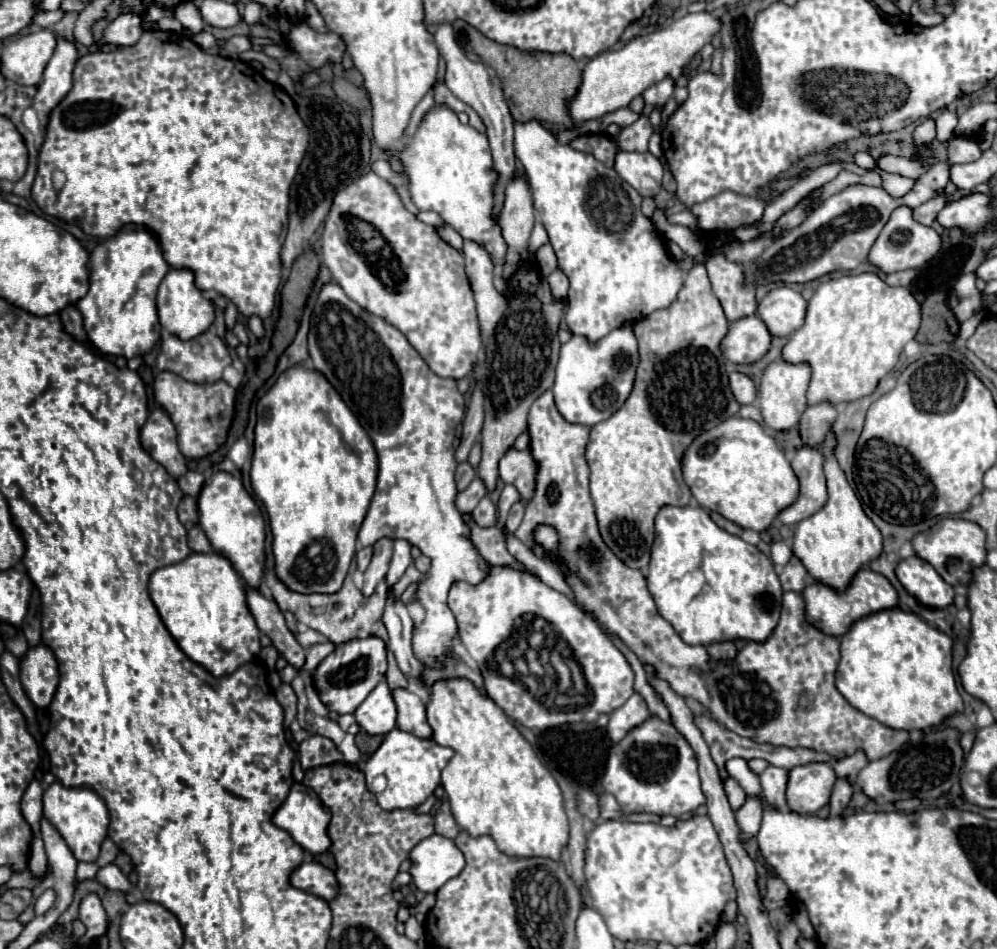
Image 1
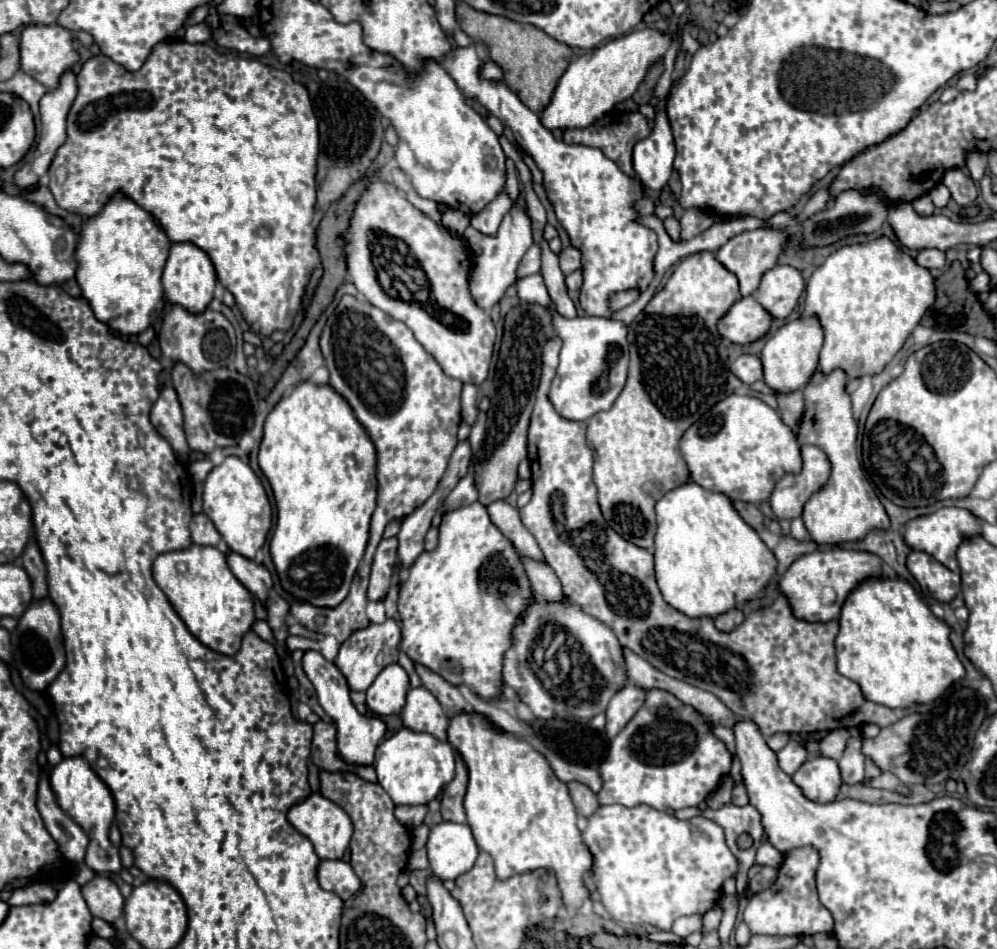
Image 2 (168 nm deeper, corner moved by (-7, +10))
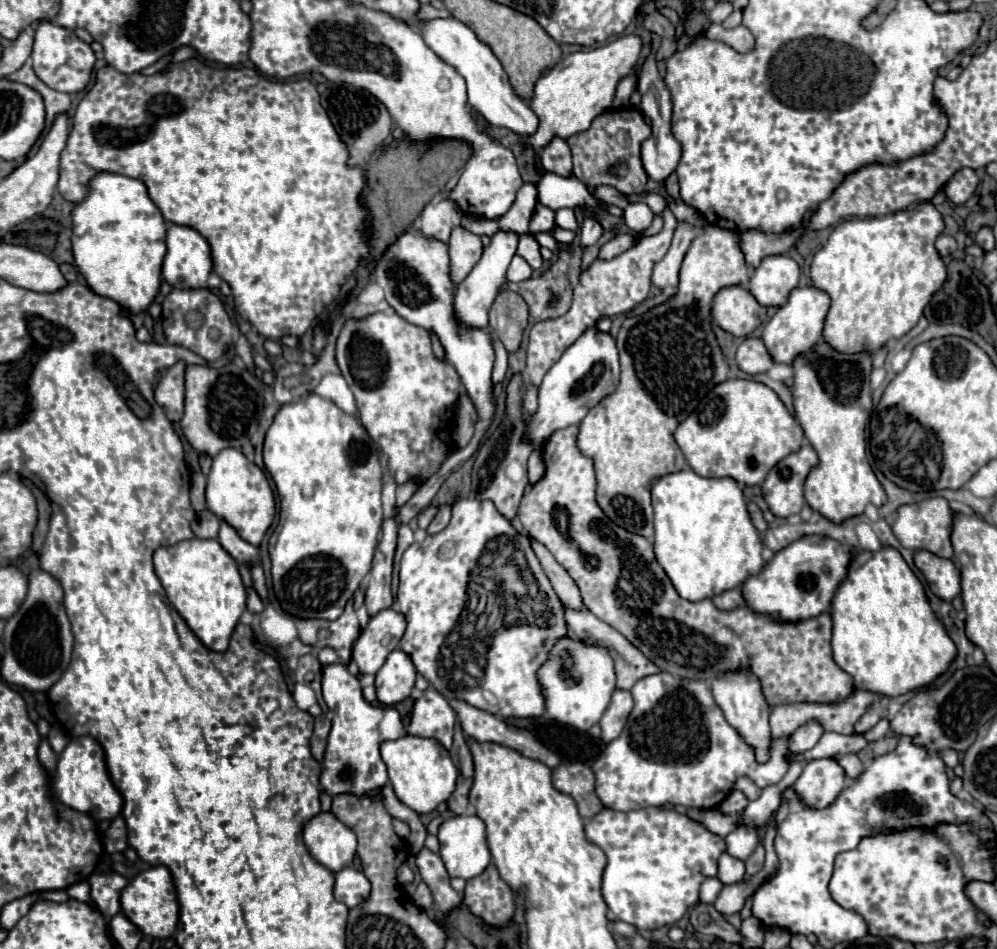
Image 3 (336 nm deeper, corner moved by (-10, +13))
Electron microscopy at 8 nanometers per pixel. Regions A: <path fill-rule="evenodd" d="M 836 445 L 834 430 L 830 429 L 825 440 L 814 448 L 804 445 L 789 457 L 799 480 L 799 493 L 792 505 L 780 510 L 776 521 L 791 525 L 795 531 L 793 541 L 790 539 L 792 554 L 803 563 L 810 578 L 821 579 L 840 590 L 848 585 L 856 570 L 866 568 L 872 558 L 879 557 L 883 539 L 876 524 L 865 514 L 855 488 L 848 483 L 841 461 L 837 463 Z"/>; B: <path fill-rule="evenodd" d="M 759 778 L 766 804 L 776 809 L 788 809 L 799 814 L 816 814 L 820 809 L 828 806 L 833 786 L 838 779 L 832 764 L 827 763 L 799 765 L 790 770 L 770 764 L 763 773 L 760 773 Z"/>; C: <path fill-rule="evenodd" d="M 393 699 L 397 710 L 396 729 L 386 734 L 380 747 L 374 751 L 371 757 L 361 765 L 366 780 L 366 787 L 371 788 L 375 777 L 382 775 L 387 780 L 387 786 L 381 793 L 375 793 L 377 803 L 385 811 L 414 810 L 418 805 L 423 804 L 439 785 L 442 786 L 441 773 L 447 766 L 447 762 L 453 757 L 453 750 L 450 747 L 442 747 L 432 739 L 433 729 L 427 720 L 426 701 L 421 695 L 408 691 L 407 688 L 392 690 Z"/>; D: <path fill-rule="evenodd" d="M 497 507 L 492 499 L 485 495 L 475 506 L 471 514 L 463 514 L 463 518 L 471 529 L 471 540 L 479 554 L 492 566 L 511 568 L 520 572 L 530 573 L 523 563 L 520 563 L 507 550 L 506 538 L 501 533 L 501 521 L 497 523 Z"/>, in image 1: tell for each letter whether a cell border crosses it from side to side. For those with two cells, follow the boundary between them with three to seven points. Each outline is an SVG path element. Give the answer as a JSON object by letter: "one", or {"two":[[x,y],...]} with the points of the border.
{"A":{"two":[[814,447],[823,459],[822,466],[827,500],[819,510],[803,518],[792,527]]},"B":{"two":[[789,770],[785,790],[787,808]]},"C":{"two":[[396,728],[401,728],[421,738],[431,738]]},"D":{"two":[[470,514],[471,519],[480,526],[490,527],[495,525]]}}

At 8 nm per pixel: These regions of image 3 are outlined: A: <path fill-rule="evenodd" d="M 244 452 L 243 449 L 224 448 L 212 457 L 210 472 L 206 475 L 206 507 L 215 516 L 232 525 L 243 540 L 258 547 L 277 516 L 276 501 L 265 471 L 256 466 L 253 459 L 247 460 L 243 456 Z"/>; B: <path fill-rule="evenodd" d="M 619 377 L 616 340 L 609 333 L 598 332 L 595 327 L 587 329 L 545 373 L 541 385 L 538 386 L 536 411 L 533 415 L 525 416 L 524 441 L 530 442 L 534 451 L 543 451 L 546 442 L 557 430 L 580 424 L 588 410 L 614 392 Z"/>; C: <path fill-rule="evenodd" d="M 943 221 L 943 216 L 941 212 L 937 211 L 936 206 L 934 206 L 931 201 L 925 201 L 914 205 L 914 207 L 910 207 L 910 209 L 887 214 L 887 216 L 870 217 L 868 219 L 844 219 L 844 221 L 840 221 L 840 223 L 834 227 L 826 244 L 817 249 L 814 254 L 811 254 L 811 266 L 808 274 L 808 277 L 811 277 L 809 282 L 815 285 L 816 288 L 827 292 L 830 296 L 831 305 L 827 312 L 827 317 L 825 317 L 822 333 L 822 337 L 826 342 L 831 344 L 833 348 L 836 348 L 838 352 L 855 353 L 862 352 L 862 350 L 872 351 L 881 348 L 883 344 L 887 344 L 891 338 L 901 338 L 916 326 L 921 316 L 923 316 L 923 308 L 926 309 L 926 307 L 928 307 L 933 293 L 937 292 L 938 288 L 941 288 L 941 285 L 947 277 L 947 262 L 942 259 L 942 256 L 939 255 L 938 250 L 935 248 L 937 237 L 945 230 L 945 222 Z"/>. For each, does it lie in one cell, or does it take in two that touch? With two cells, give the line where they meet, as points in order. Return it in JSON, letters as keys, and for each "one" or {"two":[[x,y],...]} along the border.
{"A":"one","B":"one","C":"one"}

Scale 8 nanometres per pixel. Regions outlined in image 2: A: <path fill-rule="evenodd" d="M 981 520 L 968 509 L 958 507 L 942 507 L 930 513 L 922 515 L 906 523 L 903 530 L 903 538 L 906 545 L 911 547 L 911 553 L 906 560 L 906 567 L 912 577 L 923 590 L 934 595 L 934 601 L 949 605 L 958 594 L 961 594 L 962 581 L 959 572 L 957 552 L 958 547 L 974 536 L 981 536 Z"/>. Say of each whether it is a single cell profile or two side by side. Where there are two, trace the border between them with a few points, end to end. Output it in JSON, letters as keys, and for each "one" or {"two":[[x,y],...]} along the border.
{"A":{"two":[[911,550],[923,550],[951,570],[958,572]]}}

